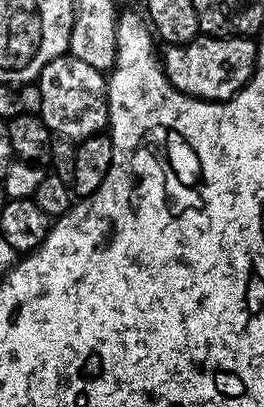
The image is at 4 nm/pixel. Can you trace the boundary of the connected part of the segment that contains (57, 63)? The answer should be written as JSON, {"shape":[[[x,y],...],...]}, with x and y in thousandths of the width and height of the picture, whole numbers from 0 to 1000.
{"shape":[[[246,130],[193,147],[159,172],[136,206],[155,229],[155,292],[205,332],[265,344],[337,339],[348,329],[386,327],[413,305],[413,256],[394,229],[367,224],[367,211],[394,214],[405,192],[394,179],[345,157],[314,157],[265,130]]]}

